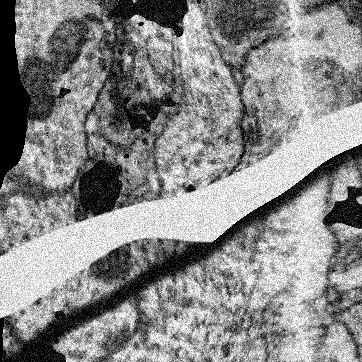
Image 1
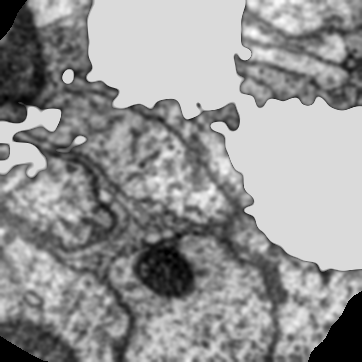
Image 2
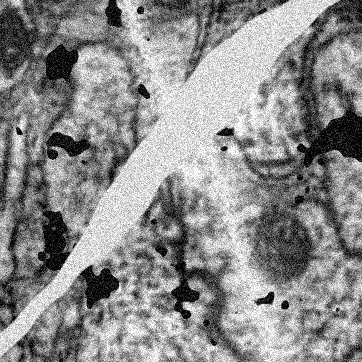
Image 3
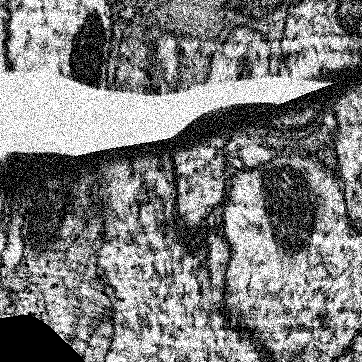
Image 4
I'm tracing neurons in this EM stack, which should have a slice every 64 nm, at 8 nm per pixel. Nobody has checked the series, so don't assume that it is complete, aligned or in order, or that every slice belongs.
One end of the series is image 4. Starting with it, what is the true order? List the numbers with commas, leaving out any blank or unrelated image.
4, 3, 2, 1

